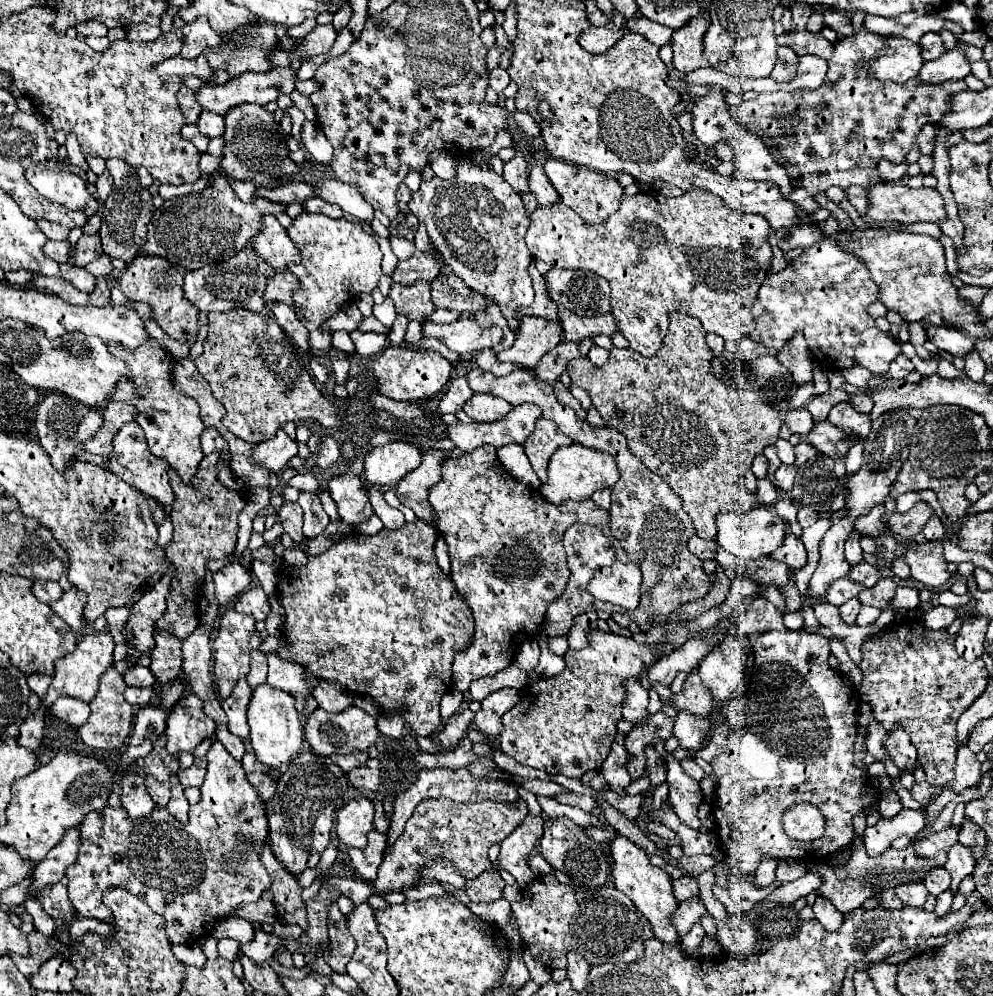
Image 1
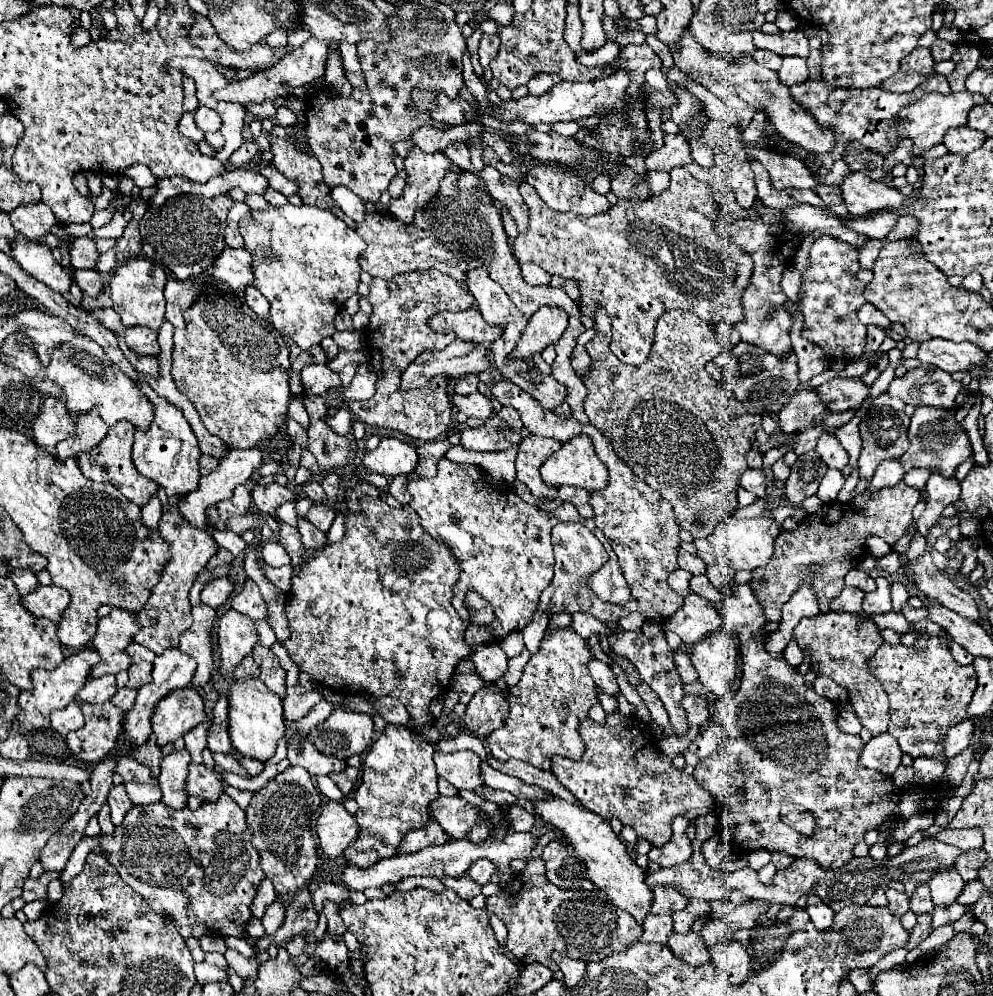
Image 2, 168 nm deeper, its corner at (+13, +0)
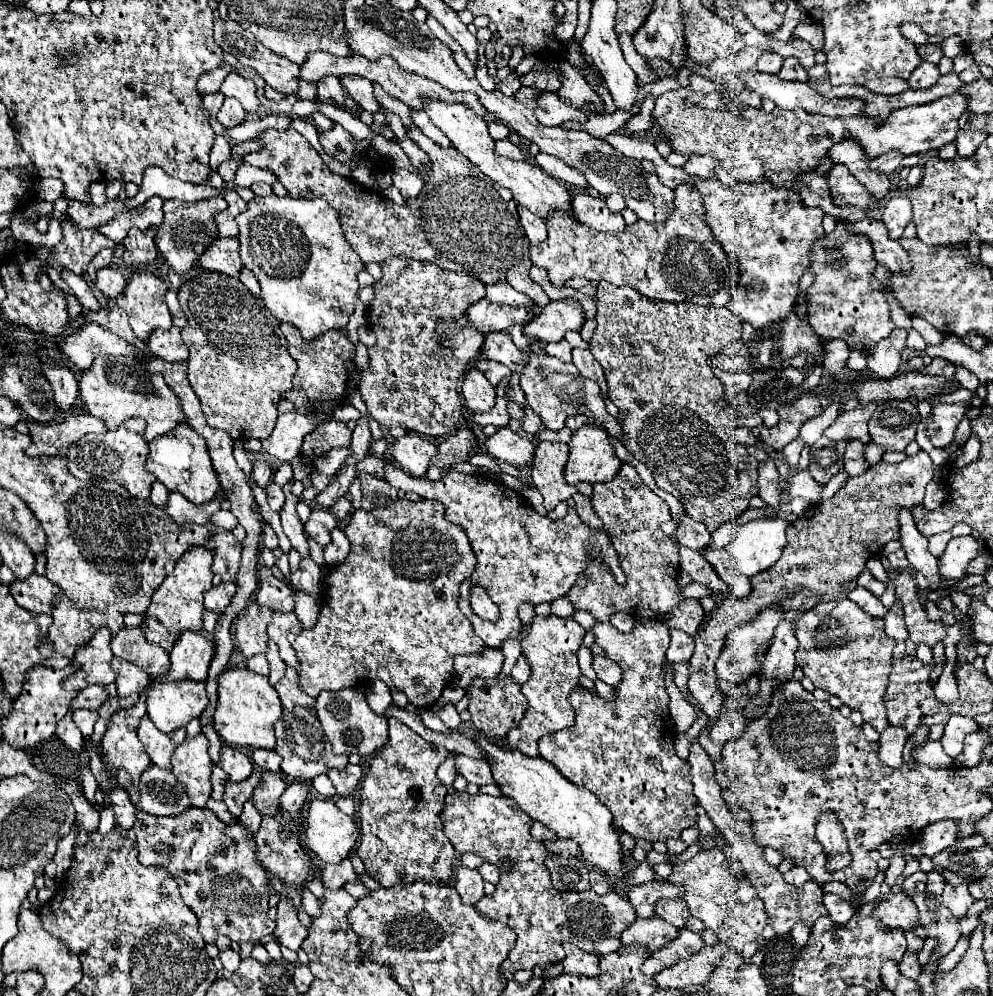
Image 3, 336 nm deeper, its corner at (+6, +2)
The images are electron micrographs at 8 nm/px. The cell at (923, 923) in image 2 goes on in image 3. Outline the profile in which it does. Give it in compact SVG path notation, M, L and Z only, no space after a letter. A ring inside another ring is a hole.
M907 952L907 954L903 956L899 968L901 968L901 974L907 976L907 978L911 978L911 980L917 980L917 976L919 976L921 970L923 970L923 968L917 964L917 954L911 954L911 952Z

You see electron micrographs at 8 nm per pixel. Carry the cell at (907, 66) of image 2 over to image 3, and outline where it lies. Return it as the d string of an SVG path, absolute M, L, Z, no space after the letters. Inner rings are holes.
M923 62L923 64L913 72L913 76L909 78L909 88L913 88L913 90L917 90L917 88L931 88L931 86L937 82L939 76L941 76L941 74L939 74L937 64Z

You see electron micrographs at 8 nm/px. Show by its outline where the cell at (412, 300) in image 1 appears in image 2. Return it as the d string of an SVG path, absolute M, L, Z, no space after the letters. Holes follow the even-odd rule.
M416 270L408 274L398 274L390 282L374 278L368 296L374 314L368 324L368 358L378 374L376 394L364 402L350 402L350 410L358 420L378 426L398 430L420 442L436 440L450 424L452 402L448 394L448 380L434 378L428 386L418 390L402 390L398 386L400 372L424 350L442 350L454 342L454 334L436 334L426 326L426 320L444 310L466 310L472 306L474 296L466 290L462 280L452 280L438 270Z

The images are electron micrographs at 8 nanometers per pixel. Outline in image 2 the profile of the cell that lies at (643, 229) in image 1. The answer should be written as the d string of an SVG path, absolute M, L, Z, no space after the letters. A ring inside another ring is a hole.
M674 168L670 172L670 186L658 196L648 200L630 202L618 198L618 202L604 214L580 218L574 214L560 214L542 202L538 192L522 182L520 194L528 206L528 230L514 240L514 254L520 262L532 262L544 268L548 274L562 278L574 278L580 282L584 294L580 310L584 316L594 318L598 308L604 308L612 320L612 352L624 362L638 366L648 360L654 344L654 330L658 318L670 308L682 308L694 312L708 324L738 326L742 314L742 294L752 278L752 260L736 244L724 240L716 232L720 218L720 204L714 198L714 190L696 180L686 168Z

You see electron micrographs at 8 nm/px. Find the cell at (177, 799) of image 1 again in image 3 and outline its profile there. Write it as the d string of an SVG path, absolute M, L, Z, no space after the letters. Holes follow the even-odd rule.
M203 734L187 736L185 742L175 750L171 764L173 774L181 784L185 784L185 790L189 792L193 806L205 808L209 796L211 796L211 770L213 760L209 758L209 740Z

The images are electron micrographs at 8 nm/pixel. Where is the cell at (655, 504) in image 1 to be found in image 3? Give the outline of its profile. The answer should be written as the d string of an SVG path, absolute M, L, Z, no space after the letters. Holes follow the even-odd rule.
M623 464L611 482L601 482L595 486L591 504L619 556L619 564L627 576L629 590L621 584L583 584L581 574L575 586L569 590L567 598L577 610L591 612L599 622L609 622L611 614L615 612L629 612L641 618L663 620L665 614L683 600L677 594L675 582L679 574L679 548L659 528L659 524L671 518L667 502L661 500L647 484L643 484L631 464Z

